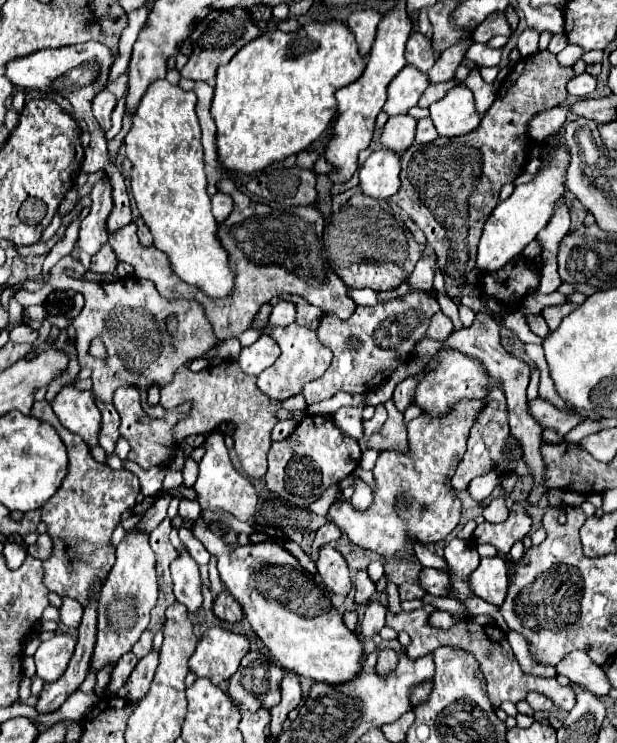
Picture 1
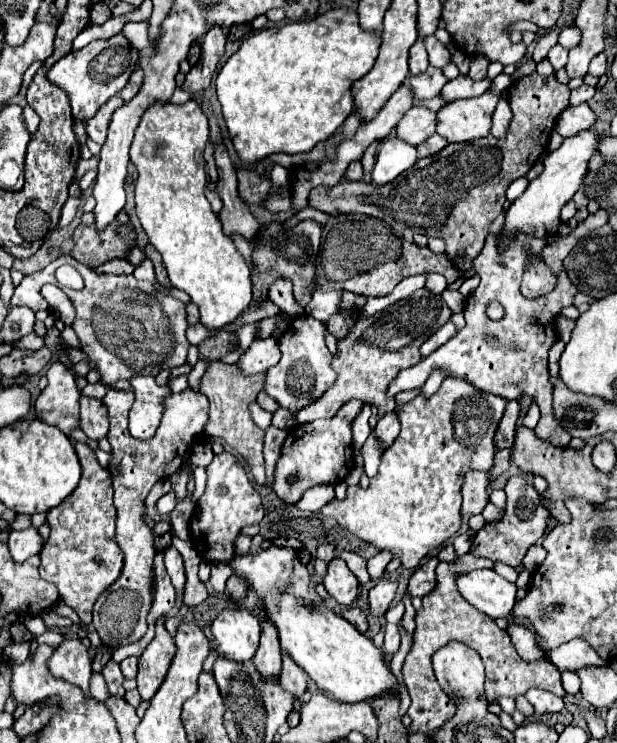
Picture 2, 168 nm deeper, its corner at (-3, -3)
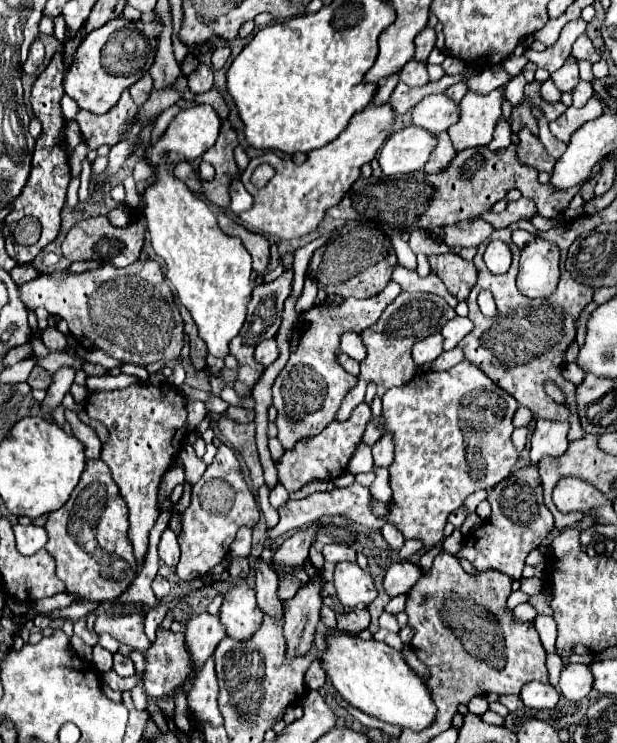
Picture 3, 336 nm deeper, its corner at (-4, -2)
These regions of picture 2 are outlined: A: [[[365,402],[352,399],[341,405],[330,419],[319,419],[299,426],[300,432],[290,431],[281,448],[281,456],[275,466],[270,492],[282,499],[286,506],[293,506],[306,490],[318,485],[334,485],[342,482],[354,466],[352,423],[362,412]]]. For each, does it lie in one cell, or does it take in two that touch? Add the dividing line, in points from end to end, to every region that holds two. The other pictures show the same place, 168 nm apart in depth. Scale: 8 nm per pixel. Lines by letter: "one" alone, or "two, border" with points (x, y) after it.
A: one

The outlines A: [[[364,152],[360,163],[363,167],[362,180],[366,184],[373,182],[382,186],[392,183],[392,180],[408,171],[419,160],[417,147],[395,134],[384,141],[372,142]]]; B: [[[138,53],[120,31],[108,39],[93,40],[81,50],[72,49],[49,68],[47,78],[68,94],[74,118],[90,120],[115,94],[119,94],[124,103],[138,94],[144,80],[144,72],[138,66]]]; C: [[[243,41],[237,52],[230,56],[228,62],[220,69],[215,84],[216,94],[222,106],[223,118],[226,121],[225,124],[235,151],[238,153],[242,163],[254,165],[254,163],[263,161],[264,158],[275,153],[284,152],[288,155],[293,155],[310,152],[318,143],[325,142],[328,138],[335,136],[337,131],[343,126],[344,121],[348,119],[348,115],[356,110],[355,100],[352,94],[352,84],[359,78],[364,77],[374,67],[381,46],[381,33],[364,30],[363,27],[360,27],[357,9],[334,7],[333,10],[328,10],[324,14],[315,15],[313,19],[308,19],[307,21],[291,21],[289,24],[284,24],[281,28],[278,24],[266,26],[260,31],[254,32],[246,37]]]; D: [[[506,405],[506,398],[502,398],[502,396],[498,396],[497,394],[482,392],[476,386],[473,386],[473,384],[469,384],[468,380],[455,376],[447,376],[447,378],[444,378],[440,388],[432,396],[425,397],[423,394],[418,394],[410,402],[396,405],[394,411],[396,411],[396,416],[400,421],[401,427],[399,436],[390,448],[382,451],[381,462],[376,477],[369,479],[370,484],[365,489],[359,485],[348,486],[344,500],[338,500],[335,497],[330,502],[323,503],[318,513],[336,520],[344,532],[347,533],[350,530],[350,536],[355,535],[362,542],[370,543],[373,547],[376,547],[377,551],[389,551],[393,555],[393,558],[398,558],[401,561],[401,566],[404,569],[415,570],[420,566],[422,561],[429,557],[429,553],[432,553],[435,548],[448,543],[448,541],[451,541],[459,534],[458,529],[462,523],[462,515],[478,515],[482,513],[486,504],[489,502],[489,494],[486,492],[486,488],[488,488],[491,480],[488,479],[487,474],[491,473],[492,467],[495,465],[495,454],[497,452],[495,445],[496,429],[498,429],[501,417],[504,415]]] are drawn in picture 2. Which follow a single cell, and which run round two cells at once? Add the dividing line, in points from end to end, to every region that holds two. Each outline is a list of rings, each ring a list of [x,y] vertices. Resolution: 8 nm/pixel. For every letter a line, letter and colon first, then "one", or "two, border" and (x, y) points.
A: two, border (382, 141), (378, 145), (375, 164), (370, 173), (372, 181)
B: two, border (137, 65), (127, 79), (119, 93)
C: one
D: two, border (486, 475), (475, 469), (469, 470), (465, 474), (460, 489), (462, 496), (461, 515)

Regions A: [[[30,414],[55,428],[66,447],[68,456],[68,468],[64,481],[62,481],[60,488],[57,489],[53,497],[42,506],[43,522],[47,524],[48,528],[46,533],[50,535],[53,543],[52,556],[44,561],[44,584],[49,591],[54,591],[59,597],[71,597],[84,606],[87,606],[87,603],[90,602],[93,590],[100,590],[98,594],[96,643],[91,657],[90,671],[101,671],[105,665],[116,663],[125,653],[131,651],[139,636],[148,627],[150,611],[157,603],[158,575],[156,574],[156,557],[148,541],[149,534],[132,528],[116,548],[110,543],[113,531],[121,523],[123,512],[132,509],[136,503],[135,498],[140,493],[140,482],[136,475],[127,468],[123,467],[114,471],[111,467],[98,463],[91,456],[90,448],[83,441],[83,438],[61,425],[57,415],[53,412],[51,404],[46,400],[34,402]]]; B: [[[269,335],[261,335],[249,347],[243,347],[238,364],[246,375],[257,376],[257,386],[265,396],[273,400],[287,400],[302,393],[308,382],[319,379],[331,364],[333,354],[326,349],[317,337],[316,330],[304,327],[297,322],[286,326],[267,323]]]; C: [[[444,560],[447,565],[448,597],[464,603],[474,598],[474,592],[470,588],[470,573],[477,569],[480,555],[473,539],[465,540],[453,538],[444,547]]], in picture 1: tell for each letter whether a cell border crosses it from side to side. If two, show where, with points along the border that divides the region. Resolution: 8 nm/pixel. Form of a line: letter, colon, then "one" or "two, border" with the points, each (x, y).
A: two, border (116, 548), (114, 563), (98, 586), (99, 588)
B: two, border (269, 334), (276, 342), (280, 352), (274, 362), (257, 376)
C: one

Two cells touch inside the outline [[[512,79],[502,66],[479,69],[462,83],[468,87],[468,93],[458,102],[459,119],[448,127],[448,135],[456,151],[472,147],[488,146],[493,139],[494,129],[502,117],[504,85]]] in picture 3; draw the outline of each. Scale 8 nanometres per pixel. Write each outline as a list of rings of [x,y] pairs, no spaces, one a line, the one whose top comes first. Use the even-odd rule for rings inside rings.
[[[493,66],[492,68],[479,69],[476,74],[471,75],[469,79],[465,79],[462,83],[468,87],[468,91],[480,95],[488,95],[491,91],[504,88],[511,75],[507,74],[502,66]]]
[[[504,88],[480,95],[468,91],[458,102],[459,119],[448,127],[448,135],[456,151],[472,147],[488,146],[494,129],[502,117]]]

